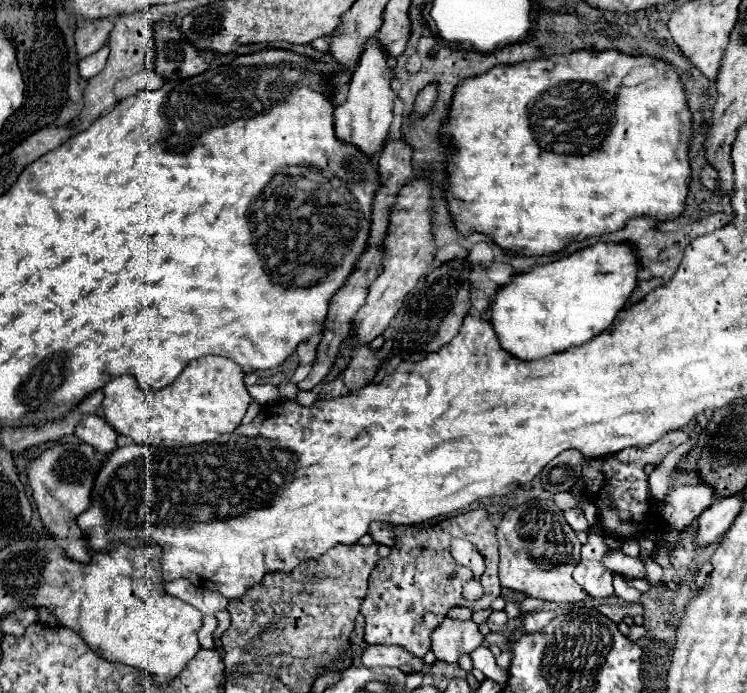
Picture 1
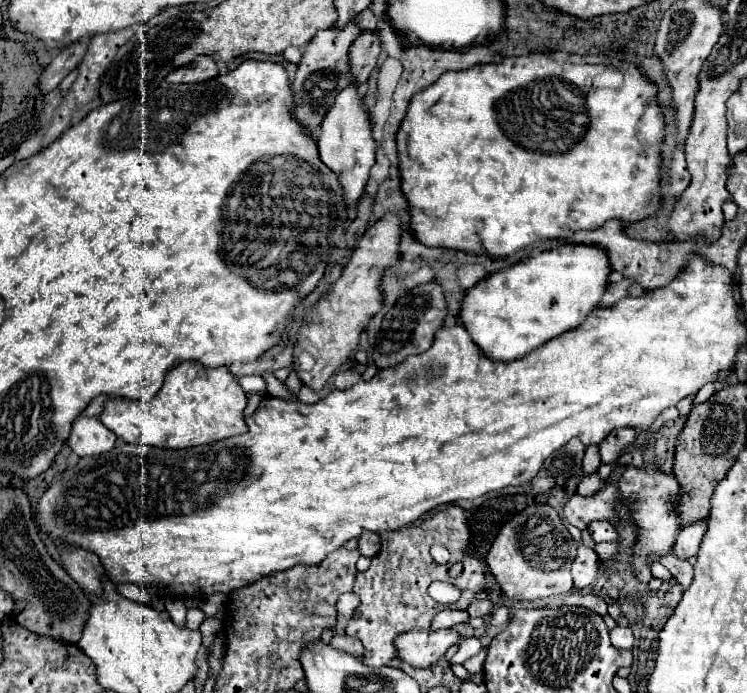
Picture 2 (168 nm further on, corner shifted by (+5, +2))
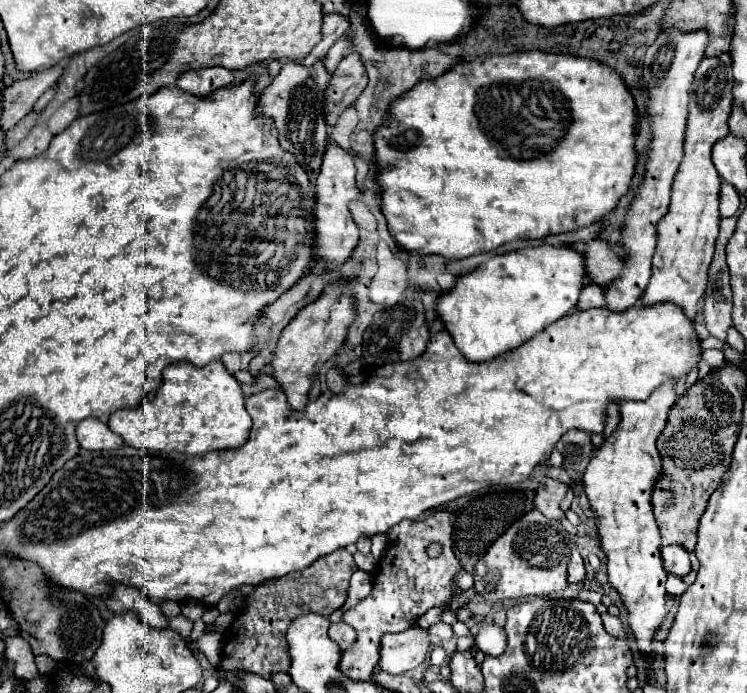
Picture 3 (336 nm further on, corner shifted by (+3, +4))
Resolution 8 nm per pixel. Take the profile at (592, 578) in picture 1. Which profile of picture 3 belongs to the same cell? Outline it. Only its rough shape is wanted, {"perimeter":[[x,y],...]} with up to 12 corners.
{"perimeter":[[577,548],[571,554],[569,582],[585,580],[585,564]]}

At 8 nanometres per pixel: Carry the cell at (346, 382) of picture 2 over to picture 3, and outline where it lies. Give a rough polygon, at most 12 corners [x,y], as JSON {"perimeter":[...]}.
{"perimeter":[[339,368],[327,372],[331,392],[341,392],[345,376]]}

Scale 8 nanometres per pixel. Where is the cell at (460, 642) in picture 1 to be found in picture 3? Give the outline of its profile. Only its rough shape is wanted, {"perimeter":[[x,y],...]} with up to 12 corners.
{"perimeter":[[429,632],[385,636],[381,670],[405,674],[429,656]]}

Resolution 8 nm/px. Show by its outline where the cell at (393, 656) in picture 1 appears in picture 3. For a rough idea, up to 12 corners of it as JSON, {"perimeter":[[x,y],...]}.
{"perimeter":[[349,624],[329,626],[329,638],[343,650],[355,642],[355,632]]}

